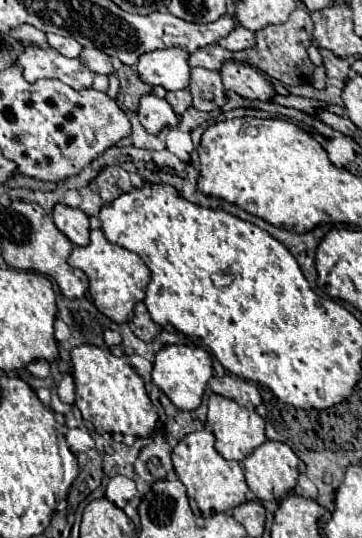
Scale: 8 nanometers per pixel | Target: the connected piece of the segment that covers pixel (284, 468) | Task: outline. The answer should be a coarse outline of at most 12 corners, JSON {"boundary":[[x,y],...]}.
{"boundary":[[266,440],[244,460],[248,488],[280,500],[296,486],[298,456]]}

